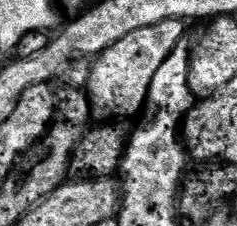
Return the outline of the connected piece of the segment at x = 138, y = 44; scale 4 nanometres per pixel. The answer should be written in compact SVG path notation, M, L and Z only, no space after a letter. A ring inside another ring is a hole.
M166 20L157 22L157 26L145 26L145 30L133 30L133 34L113 42L100 56L94 57L87 76L85 91L90 107L96 113L104 112L104 117L115 118L142 113L149 94L149 82L157 75L161 62L169 58L173 46L185 39L184 21ZM99 111L99 112L98 112ZM119 115L119 116L115 116Z

